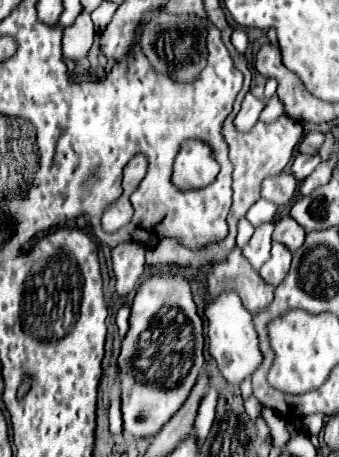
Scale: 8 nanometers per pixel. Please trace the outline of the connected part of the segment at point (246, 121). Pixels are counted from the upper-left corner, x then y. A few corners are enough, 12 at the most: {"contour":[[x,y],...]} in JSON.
{"contour":[[247,93],[235,117],[239,131],[249,131],[257,123],[265,101]]}

